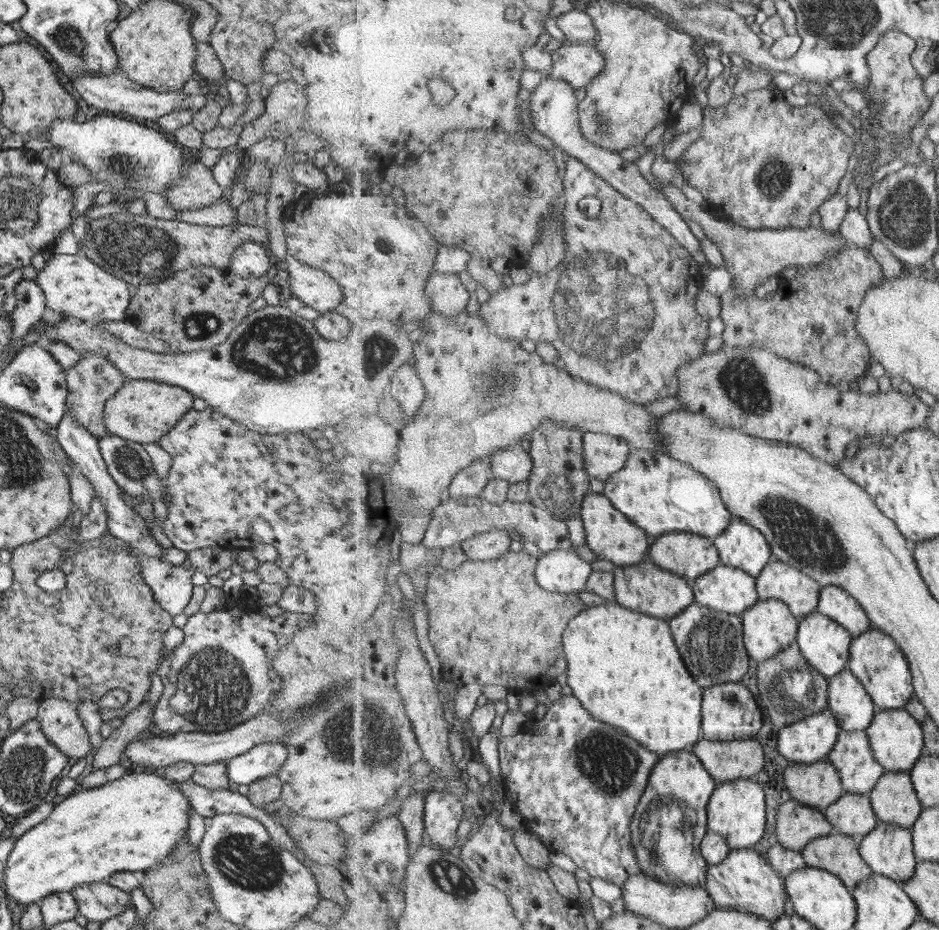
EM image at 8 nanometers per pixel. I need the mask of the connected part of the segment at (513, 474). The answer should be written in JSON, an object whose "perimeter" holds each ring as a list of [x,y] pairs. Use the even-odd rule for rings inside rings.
{"perimeter":[[[520,444],[506,446],[493,453],[490,460],[490,469],[494,478],[502,478],[512,483],[530,480],[533,474],[534,462],[530,453]]]}

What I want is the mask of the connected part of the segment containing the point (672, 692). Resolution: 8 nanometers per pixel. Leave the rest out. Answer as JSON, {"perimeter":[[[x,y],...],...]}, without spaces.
{"perimeter":[[[616,601],[586,608],[563,633],[563,650],[568,660],[567,684],[597,720],[623,728],[645,748],[660,756],[693,748],[703,738],[703,688],[679,658],[669,620],[635,612]]]}

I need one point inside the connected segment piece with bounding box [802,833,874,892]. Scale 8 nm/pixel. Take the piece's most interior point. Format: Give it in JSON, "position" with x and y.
{"position":[838,853]}

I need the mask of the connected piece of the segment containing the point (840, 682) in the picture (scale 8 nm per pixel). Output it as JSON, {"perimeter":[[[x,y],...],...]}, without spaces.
{"perimeter":[[[850,669],[830,679],[827,698],[828,710],[837,717],[841,730],[866,730],[879,711],[864,684]]]}

